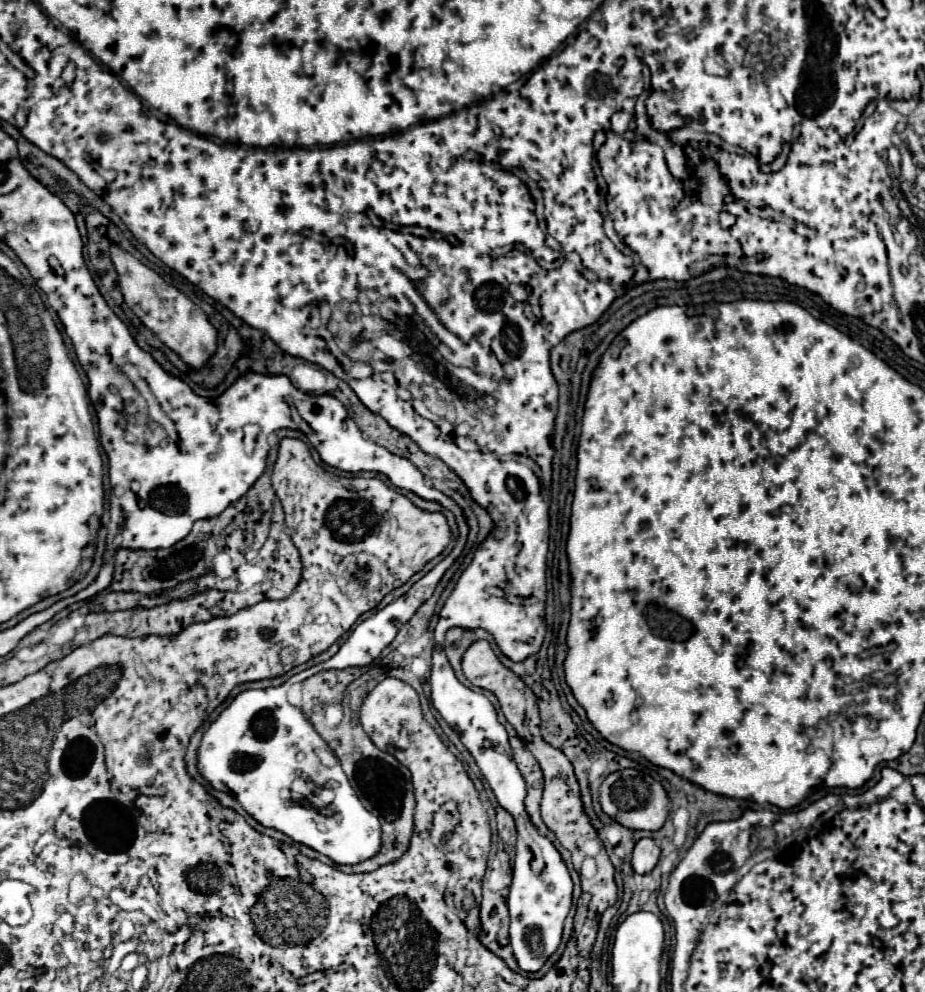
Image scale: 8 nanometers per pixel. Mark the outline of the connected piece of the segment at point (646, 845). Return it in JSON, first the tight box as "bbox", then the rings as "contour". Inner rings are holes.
{"bbox":[632,838,660,874],"contour":[[[642,838],[634,846],[632,868],[638,874],[648,874],[648,872],[654,870],[658,858],[660,858],[660,848],[654,844],[654,840],[652,838]]]}

